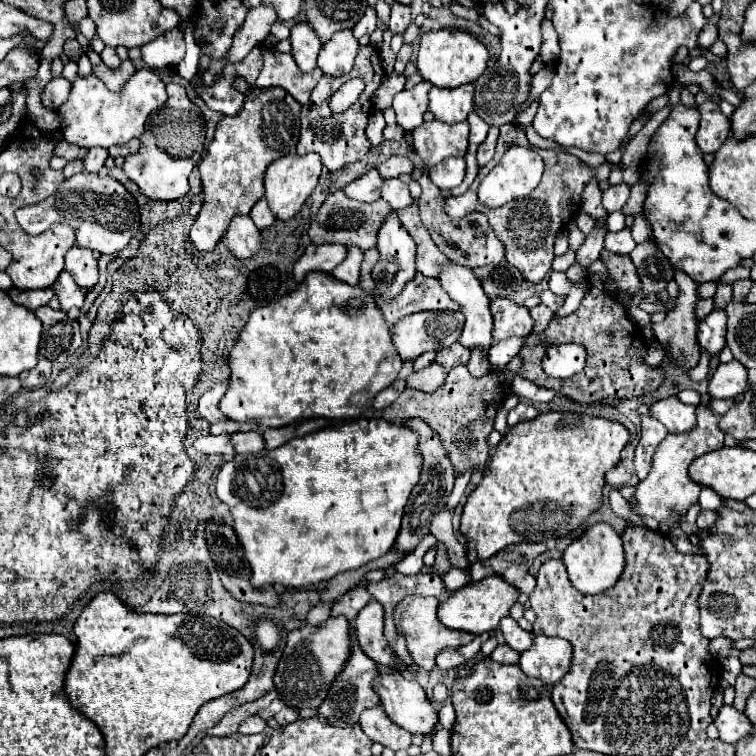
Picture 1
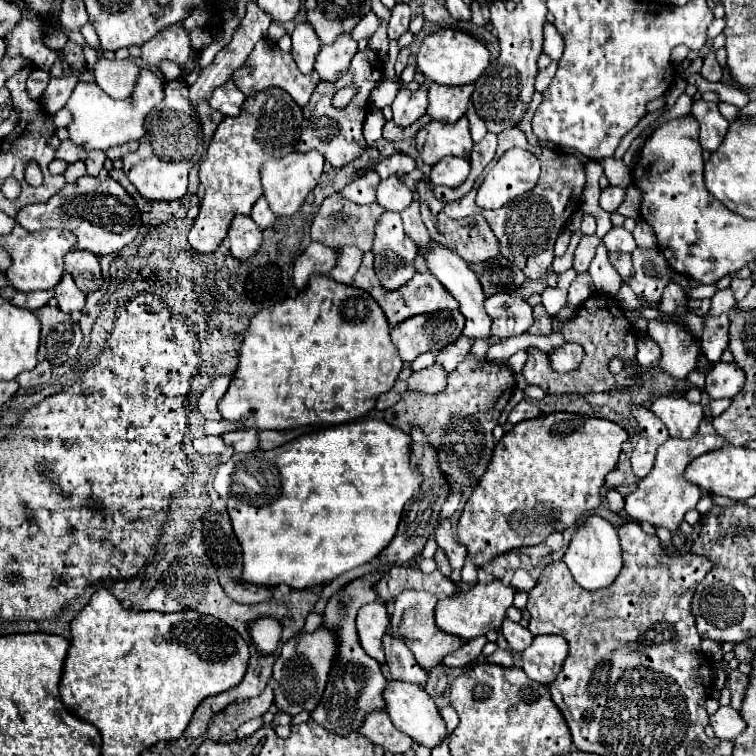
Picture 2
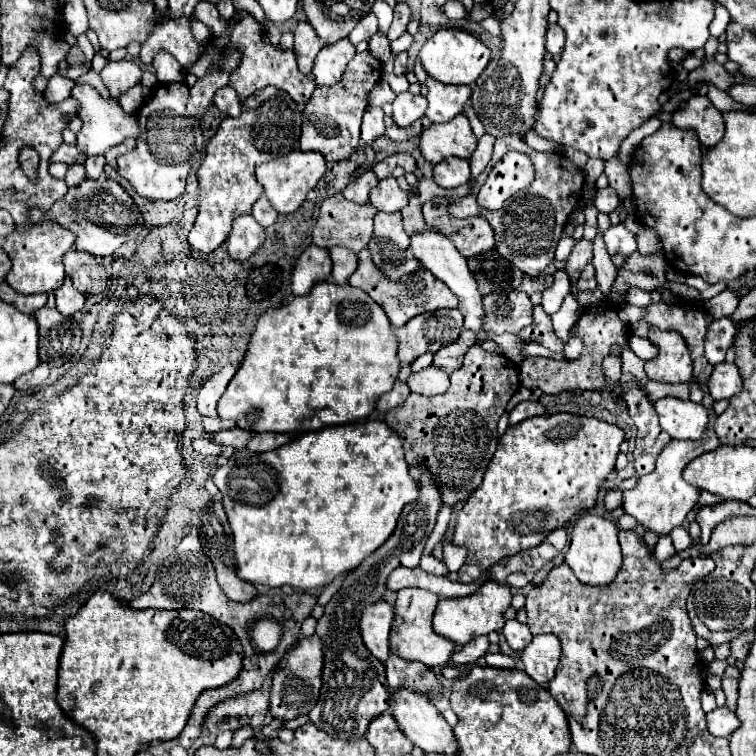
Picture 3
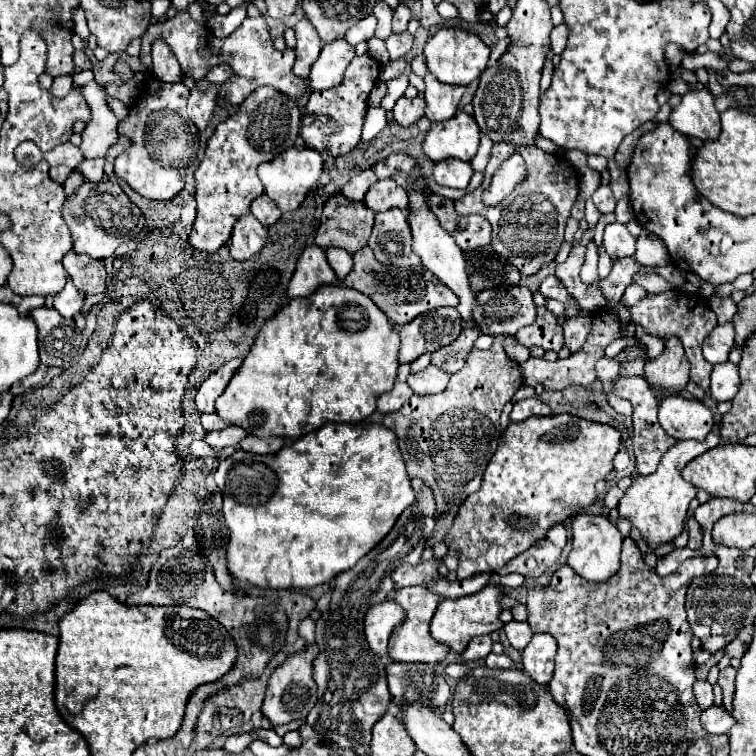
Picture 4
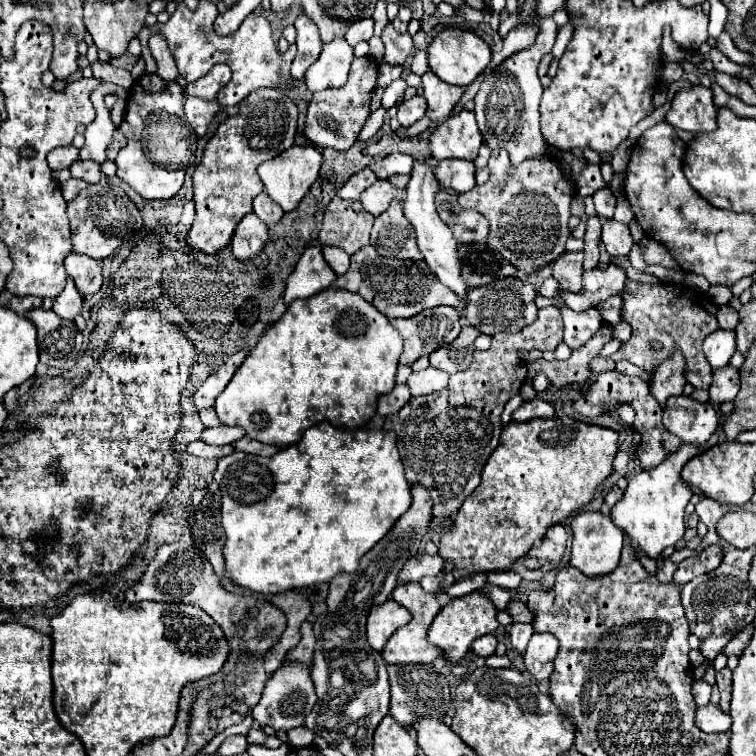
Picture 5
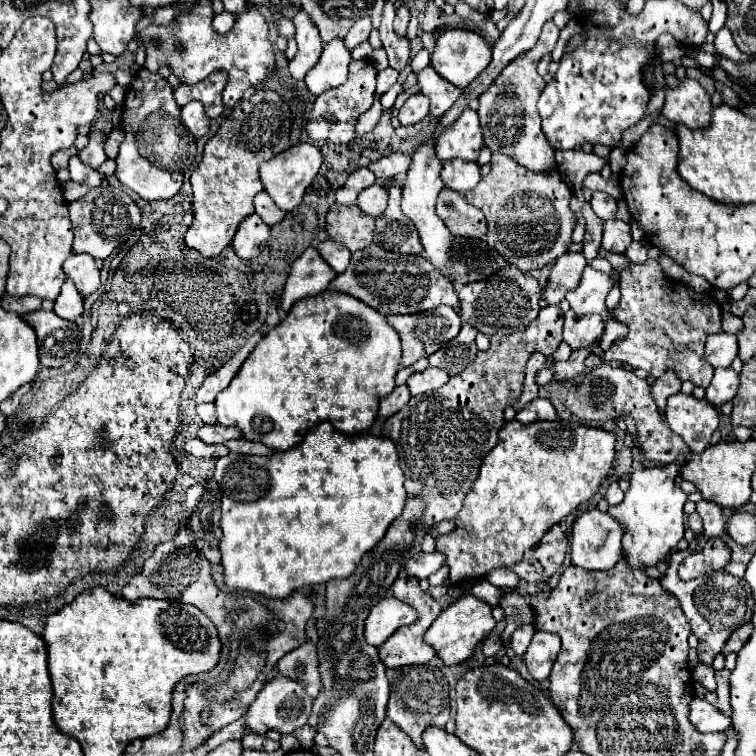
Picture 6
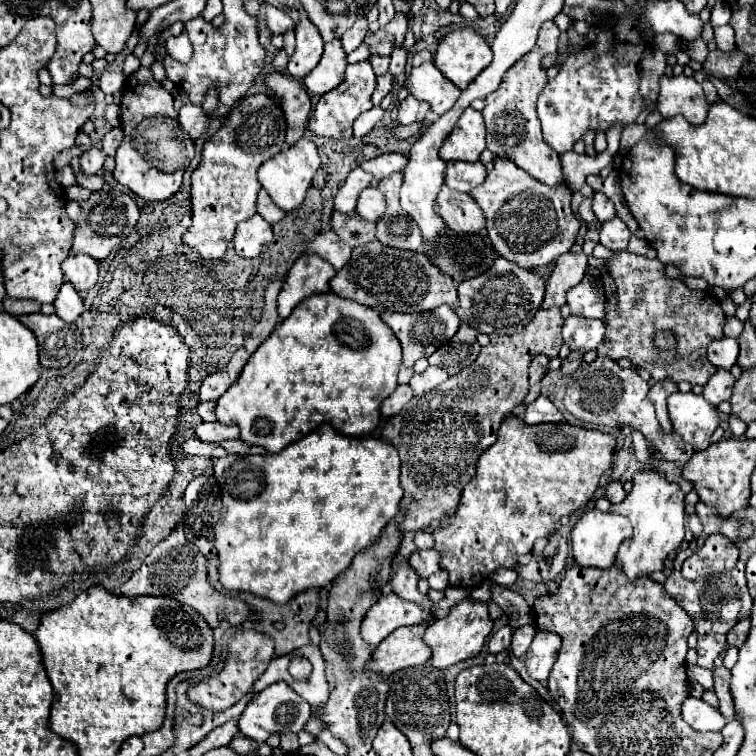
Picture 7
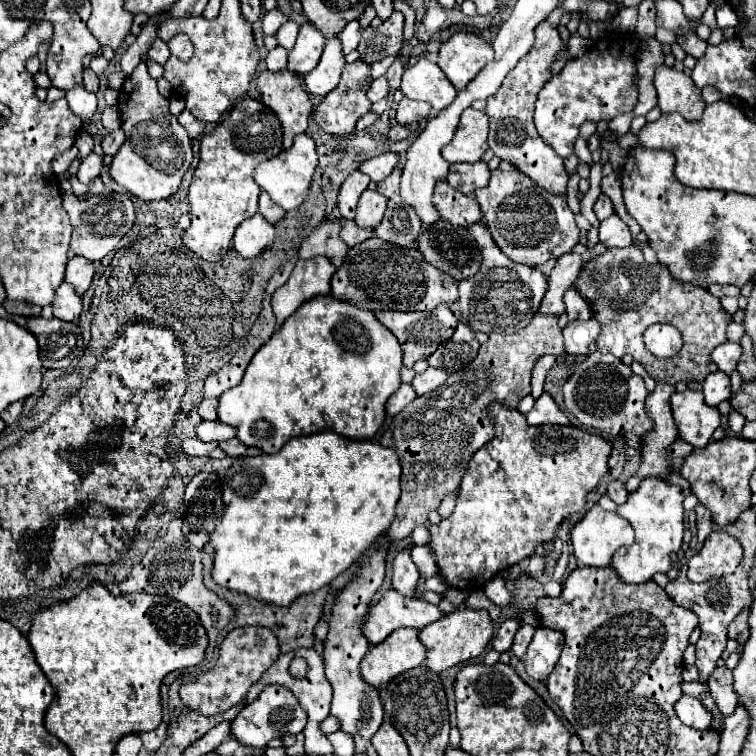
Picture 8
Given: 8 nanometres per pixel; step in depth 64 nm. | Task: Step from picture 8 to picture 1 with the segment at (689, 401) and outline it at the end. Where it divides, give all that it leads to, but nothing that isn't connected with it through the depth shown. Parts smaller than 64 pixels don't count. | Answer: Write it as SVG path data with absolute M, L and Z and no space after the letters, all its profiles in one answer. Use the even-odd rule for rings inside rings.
M678 396L662 398L650 406L650 414L666 426L670 434L680 434L692 430L696 424L696 406L682 404Z

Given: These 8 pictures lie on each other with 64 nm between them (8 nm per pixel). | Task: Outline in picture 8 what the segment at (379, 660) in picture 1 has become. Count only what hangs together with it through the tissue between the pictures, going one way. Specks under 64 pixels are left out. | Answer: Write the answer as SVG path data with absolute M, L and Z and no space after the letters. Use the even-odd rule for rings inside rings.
M390 588L388 592L384 592L378 604L370 608L362 634L372 646L376 646L384 638L388 638L396 628L422 630L438 618L442 618L442 614L436 606L420 598L406 598Z

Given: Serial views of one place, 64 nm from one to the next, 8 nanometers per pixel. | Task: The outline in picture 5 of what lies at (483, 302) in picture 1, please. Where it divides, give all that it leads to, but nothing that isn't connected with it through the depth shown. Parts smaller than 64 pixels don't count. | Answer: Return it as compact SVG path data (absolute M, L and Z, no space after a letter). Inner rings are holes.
M416 162L414 170L410 174L410 182L406 186L406 194L408 196L406 196L406 202L404 202L404 214L410 220L410 224L414 226L418 250L422 252L424 262L428 264L428 268L432 270L432 274L436 274L436 278L442 284L446 284L456 296L460 296L460 298L466 300L468 286L460 278L460 270L462 270L460 266L462 264L460 264L460 256L458 256L458 242L452 236L450 228L444 226L444 222L440 220L440 216L436 214L436 208L434 208L434 196L436 196L436 192L438 192L438 180L434 178L434 168L428 166L428 164Z

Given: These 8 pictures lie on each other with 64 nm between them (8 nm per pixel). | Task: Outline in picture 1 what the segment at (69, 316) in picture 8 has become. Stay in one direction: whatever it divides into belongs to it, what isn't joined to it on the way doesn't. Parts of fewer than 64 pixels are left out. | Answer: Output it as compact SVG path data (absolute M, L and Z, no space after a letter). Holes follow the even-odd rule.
M66 270L60 272L60 276L58 276L58 280L56 280L56 284L52 288L54 288L54 292L56 292L64 312L74 308L74 306L82 308L82 304L84 304L84 290L80 286L76 286L76 282L72 280L72 276Z

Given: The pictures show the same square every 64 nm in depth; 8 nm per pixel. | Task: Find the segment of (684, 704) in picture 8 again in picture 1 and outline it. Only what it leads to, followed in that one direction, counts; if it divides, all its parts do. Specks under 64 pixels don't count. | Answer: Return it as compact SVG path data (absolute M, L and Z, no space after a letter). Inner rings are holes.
M722 706L714 724L718 726L720 740L728 744L736 744L740 738L752 732L750 720L744 716L744 712L738 712L734 706Z

